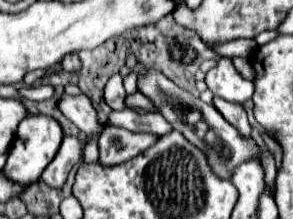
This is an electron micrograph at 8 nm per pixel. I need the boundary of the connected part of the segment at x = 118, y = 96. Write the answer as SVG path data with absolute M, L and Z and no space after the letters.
M114 75L114 77L106 83L106 91L104 91L106 103L108 103L112 109L125 109L124 99L126 95L123 87L123 78L120 77L120 75Z

